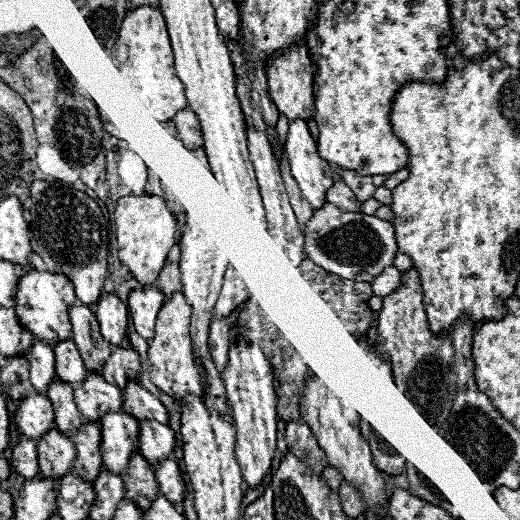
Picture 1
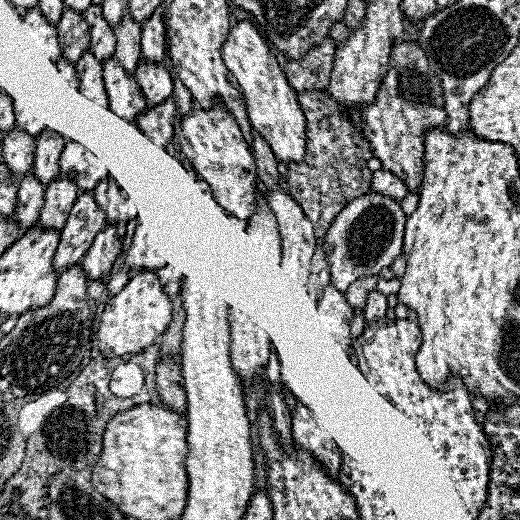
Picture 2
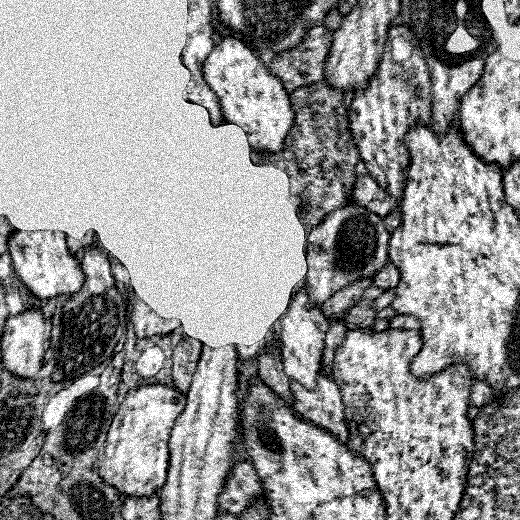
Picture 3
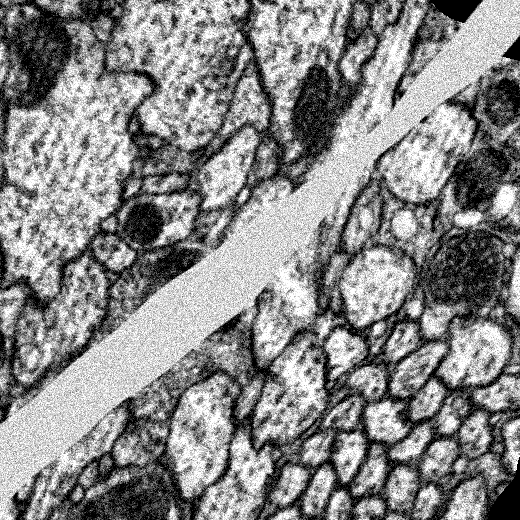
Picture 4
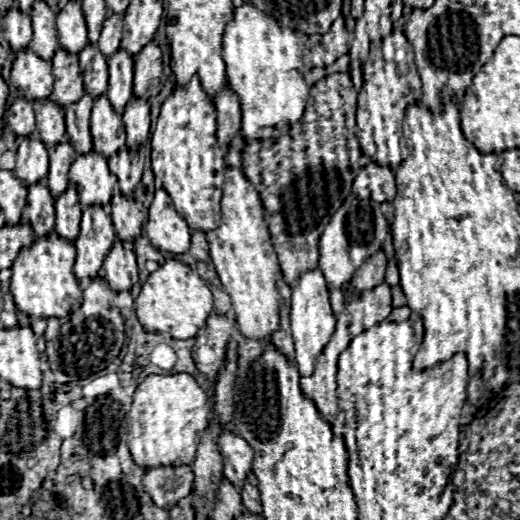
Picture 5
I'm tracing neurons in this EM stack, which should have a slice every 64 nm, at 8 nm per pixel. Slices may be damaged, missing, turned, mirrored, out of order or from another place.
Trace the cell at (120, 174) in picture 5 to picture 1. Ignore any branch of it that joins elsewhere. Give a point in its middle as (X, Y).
(142, 403)

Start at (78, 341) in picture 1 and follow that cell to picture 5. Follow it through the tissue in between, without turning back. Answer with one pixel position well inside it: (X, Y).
(97, 233)

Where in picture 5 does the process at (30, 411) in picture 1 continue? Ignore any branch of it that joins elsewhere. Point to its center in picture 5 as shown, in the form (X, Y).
(33, 156)

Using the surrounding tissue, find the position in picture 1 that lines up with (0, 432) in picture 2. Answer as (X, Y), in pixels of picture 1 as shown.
(11, 141)

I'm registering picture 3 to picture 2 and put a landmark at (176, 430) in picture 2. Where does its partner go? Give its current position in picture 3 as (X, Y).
(170, 414)

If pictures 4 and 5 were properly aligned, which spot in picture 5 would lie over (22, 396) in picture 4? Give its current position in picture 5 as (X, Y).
(393, 29)

